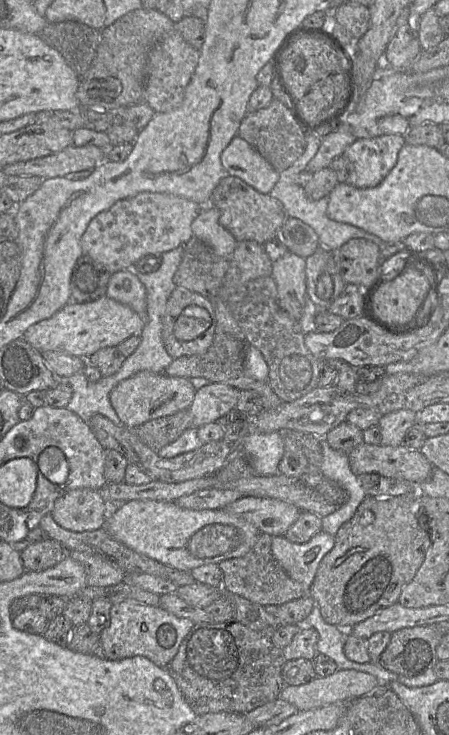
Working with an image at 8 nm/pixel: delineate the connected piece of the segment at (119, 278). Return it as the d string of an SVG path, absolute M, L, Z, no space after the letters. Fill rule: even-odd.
M131 270L111 274L106 296L130 307L146 322L146 288Z

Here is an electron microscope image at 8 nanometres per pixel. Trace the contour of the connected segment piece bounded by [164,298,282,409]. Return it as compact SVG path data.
M218 298L211 300L213 300L216 314L216 328L212 345L205 354L173 359L171 364L164 370L164 373L171 377L183 377L187 379L202 377L210 382L224 383L238 390L252 390L260 396L263 409L278 407L282 401L268 383L256 380L245 372L244 358L247 345L242 330L233 316L228 303Z

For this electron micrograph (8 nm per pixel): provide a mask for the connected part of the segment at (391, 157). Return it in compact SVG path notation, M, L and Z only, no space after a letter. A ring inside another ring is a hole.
M399 134L357 139L342 154L349 162L348 183L357 188L372 188L380 184L396 165L399 151L405 144L404 136Z

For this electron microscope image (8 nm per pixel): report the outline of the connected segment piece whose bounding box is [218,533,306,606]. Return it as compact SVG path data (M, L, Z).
M259 533L255 544L244 556L218 563L225 592L237 594L262 606L279 606L306 595L303 586L293 580L274 558L271 551L272 537L267 533Z

